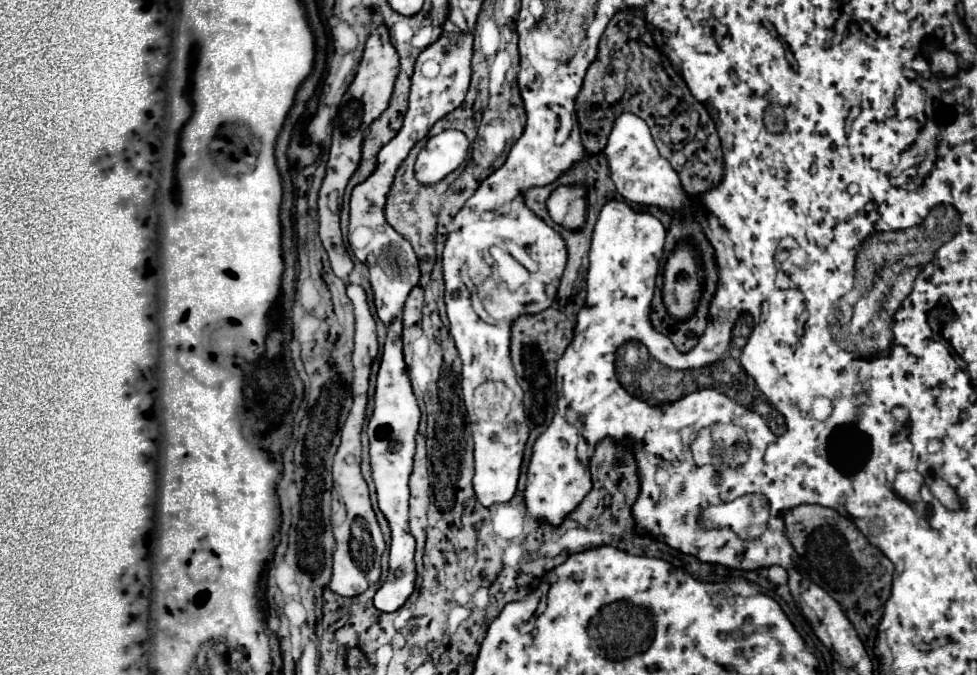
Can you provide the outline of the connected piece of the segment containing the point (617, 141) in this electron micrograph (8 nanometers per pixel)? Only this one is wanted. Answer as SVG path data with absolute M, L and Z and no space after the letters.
M624 113L618 117L606 145L606 157L612 169L612 181L618 193L630 203L658 205L666 211L682 211L678 175L674 175L670 163L666 163L666 159L662 159L659 155L644 119L640 119L634 113Z

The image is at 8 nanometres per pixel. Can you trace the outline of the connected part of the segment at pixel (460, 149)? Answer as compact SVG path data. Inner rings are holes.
M444 131L426 141L426 147L416 159L416 179L434 185L452 173L468 153L468 139L460 131Z

